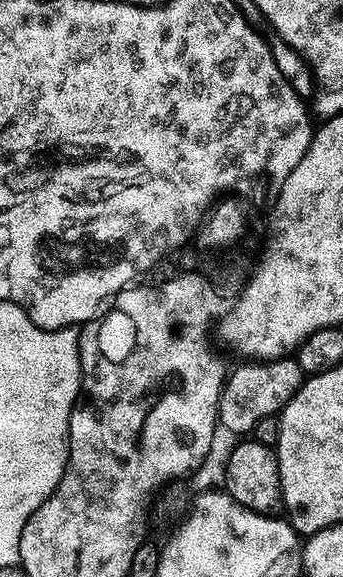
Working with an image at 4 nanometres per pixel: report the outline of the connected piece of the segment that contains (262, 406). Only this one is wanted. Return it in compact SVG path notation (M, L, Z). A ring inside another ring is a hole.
M286 356L272 362L258 364L241 364L237 371L226 377L221 388L221 399L217 405L217 417L220 425L225 426L237 436L245 436L253 431L259 420L280 415L281 410L299 388L305 383L307 375L299 368L296 357Z

